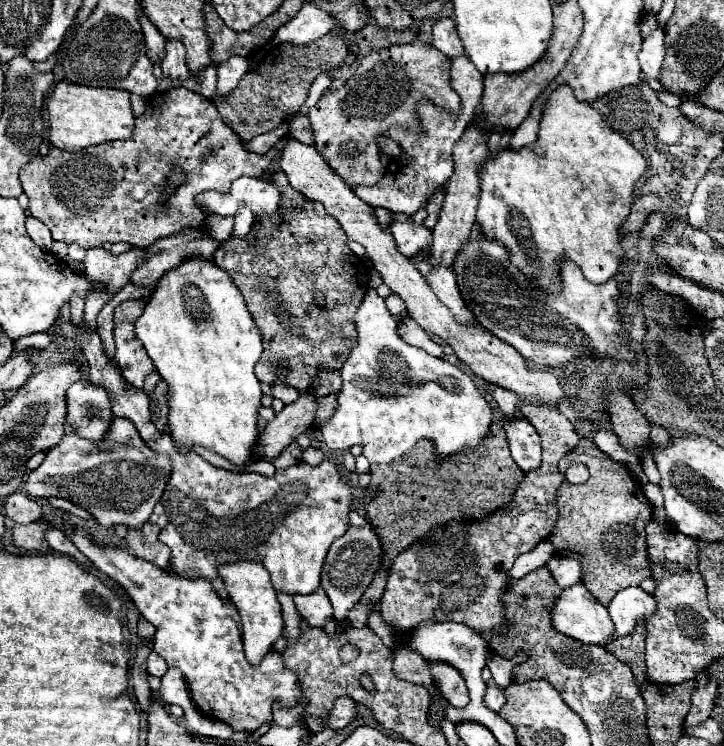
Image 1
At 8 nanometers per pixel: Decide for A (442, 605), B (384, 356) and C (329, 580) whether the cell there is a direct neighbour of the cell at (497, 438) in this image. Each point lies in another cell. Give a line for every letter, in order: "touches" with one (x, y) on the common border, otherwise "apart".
A: touches (457, 519)
B: touches (433, 449)
C: touches (375, 534)

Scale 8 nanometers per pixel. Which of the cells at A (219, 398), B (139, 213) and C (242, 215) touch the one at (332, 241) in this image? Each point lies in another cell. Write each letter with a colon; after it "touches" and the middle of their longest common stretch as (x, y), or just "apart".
A: touches (239, 292)
B: touches (170, 236)
C: touches (247, 233)

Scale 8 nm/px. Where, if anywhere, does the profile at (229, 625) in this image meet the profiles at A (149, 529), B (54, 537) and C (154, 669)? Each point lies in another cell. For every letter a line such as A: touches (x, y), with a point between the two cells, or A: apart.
A: touches (146, 560)
B: touches (76, 546)
C: touches (162, 657)

